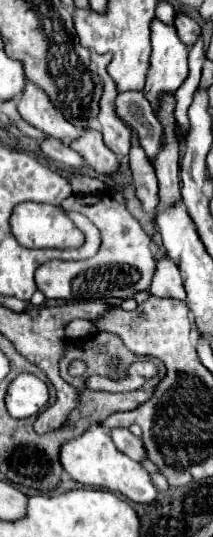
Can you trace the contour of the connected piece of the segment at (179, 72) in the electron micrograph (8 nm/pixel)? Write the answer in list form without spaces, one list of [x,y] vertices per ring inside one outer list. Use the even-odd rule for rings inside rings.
[[[158,18],[152,20],[152,58],[150,58],[150,70],[148,70],[148,84],[144,88],[144,96],[152,104],[154,114],[160,112],[160,96],[176,96],[176,90],[182,86],[182,82],[188,78],[188,48],[180,42],[176,28],[162,24]]]

